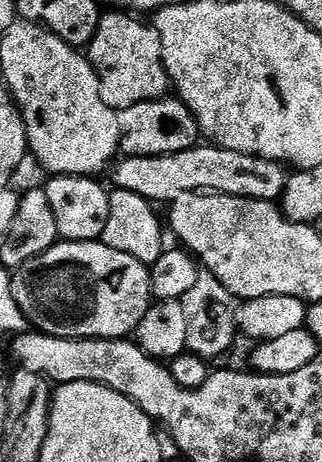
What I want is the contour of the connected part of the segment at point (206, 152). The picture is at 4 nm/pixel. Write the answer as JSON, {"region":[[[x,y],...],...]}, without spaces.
{"region":[[[199,145],[171,155],[131,155],[119,158],[113,164],[113,175],[113,186],[117,190],[131,191],[155,205],[166,205],[182,195],[195,193],[278,201],[286,188],[288,171],[283,164],[271,159],[226,151],[223,147],[213,145]]]}

